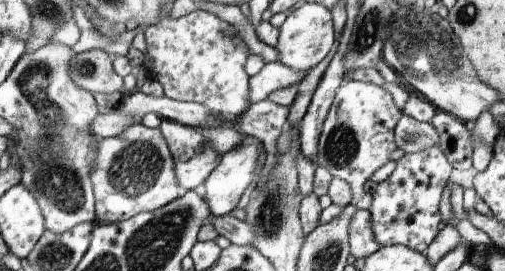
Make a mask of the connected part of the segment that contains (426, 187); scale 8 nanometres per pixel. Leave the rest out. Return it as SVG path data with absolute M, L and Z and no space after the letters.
M440 146L427 147L419 153L405 153L399 161L395 170L386 181L380 182L379 187L372 193L373 203L369 207L374 220L374 230L376 231L377 240L381 246L405 245L411 247L415 251L425 251L429 247L429 243L433 241L433 237L439 231L439 223L441 223L441 191L451 175L451 164L447 161Z

